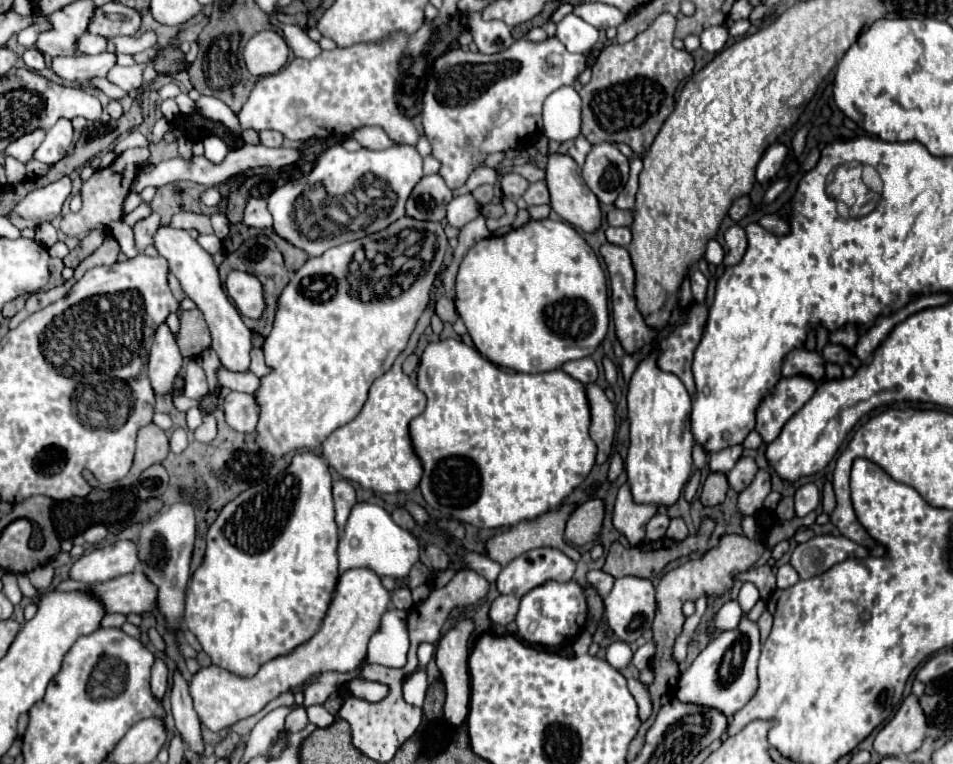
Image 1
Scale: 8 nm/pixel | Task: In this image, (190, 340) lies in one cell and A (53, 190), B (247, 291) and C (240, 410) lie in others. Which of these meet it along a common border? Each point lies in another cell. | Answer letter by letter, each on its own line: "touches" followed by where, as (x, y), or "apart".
A: apart
B: apart
C: apart

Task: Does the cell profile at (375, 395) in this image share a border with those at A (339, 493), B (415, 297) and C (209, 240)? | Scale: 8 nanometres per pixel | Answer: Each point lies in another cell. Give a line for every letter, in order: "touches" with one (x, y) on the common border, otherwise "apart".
A: touches (349, 481)
B: touches (362, 405)
C: apart

